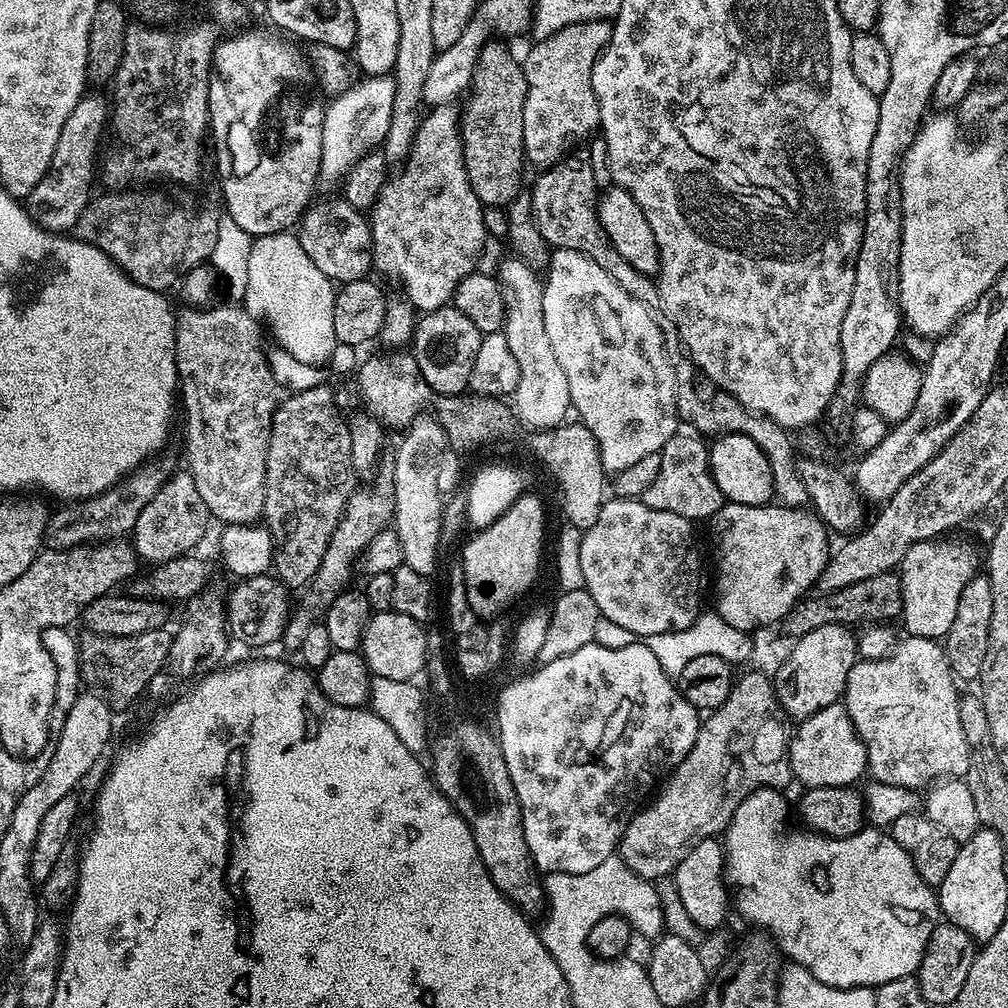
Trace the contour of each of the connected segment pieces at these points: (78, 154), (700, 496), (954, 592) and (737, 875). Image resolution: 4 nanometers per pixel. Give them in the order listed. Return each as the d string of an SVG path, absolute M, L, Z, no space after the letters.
M86 94L78 106L70 110L70 118L66 118L58 134L58 143L54 145L54 158L50 158L46 174L42 174L42 182L38 182L38 186L34 186L26 198L28 213L35 224L48 232L61 234L71 233L75 229L78 218L82 218L82 210L86 210L88 201L93 199L92 180L94 184L98 157L102 152L100 139L109 128L110 104L100 96Z
M691 435L671 436L666 442L666 446L660 448L658 478L654 478L654 482L650 482L650 490L644 492L642 499L646 506L650 506L654 510L682 514L682 518L693 522L699 522L699 520L708 522L715 517L716 511L726 501L722 490L718 490L718 482L714 482L714 478L710 474L709 445L699 435Z
M954 537L923 540L915 543L903 555L898 567L903 596L900 616L909 635L927 640L940 640L947 636L958 610L962 588L972 576L977 575L978 552L975 546L964 538Z
M778 788L754 790L734 810L734 818L722 833L724 876L734 889L735 915L737 912L752 923L749 925L770 934L791 963L801 964L826 986L874 990L894 978L913 975L934 926L942 920L933 885L924 881L910 854L887 831L861 830L853 836L822 836L811 830L784 832L788 828L784 795Z

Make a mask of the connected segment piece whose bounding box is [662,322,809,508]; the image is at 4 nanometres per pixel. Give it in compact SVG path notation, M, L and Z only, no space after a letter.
M665 323L662 328L664 334L664 348L672 357L672 369L674 370L674 382L676 383L676 411L679 419L688 424L693 424L695 431L704 438L724 436L727 432L734 434L746 434L754 442L758 442L758 450L766 454L770 462L770 470L774 478L774 496L781 505L789 508L804 508L809 503L806 487L796 470L797 457L792 456L792 440L789 429L782 427L774 418L763 416L757 412L751 412L744 408L740 402L726 390L722 390L710 378L706 378L688 359L681 354L682 345L678 330L671 324Z

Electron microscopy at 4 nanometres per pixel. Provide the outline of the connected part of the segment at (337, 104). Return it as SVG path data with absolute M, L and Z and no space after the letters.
M386 75L370 76L361 81L361 84L353 83L345 92L327 101L322 122L322 162L319 179L321 185L336 183L339 185L353 164L358 163L368 152L379 149L383 145L386 134L390 130L390 114L394 114L395 79L391 75Z

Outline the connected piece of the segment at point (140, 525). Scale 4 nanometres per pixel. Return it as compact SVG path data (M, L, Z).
M181 470L177 476L176 473L169 475L158 494L154 494L154 498L150 498L149 504L142 510L142 514L138 514L138 522L130 533L130 543L143 563L146 561L157 566L189 555L195 549L192 547L203 538L208 523L208 507L198 495L191 472Z

